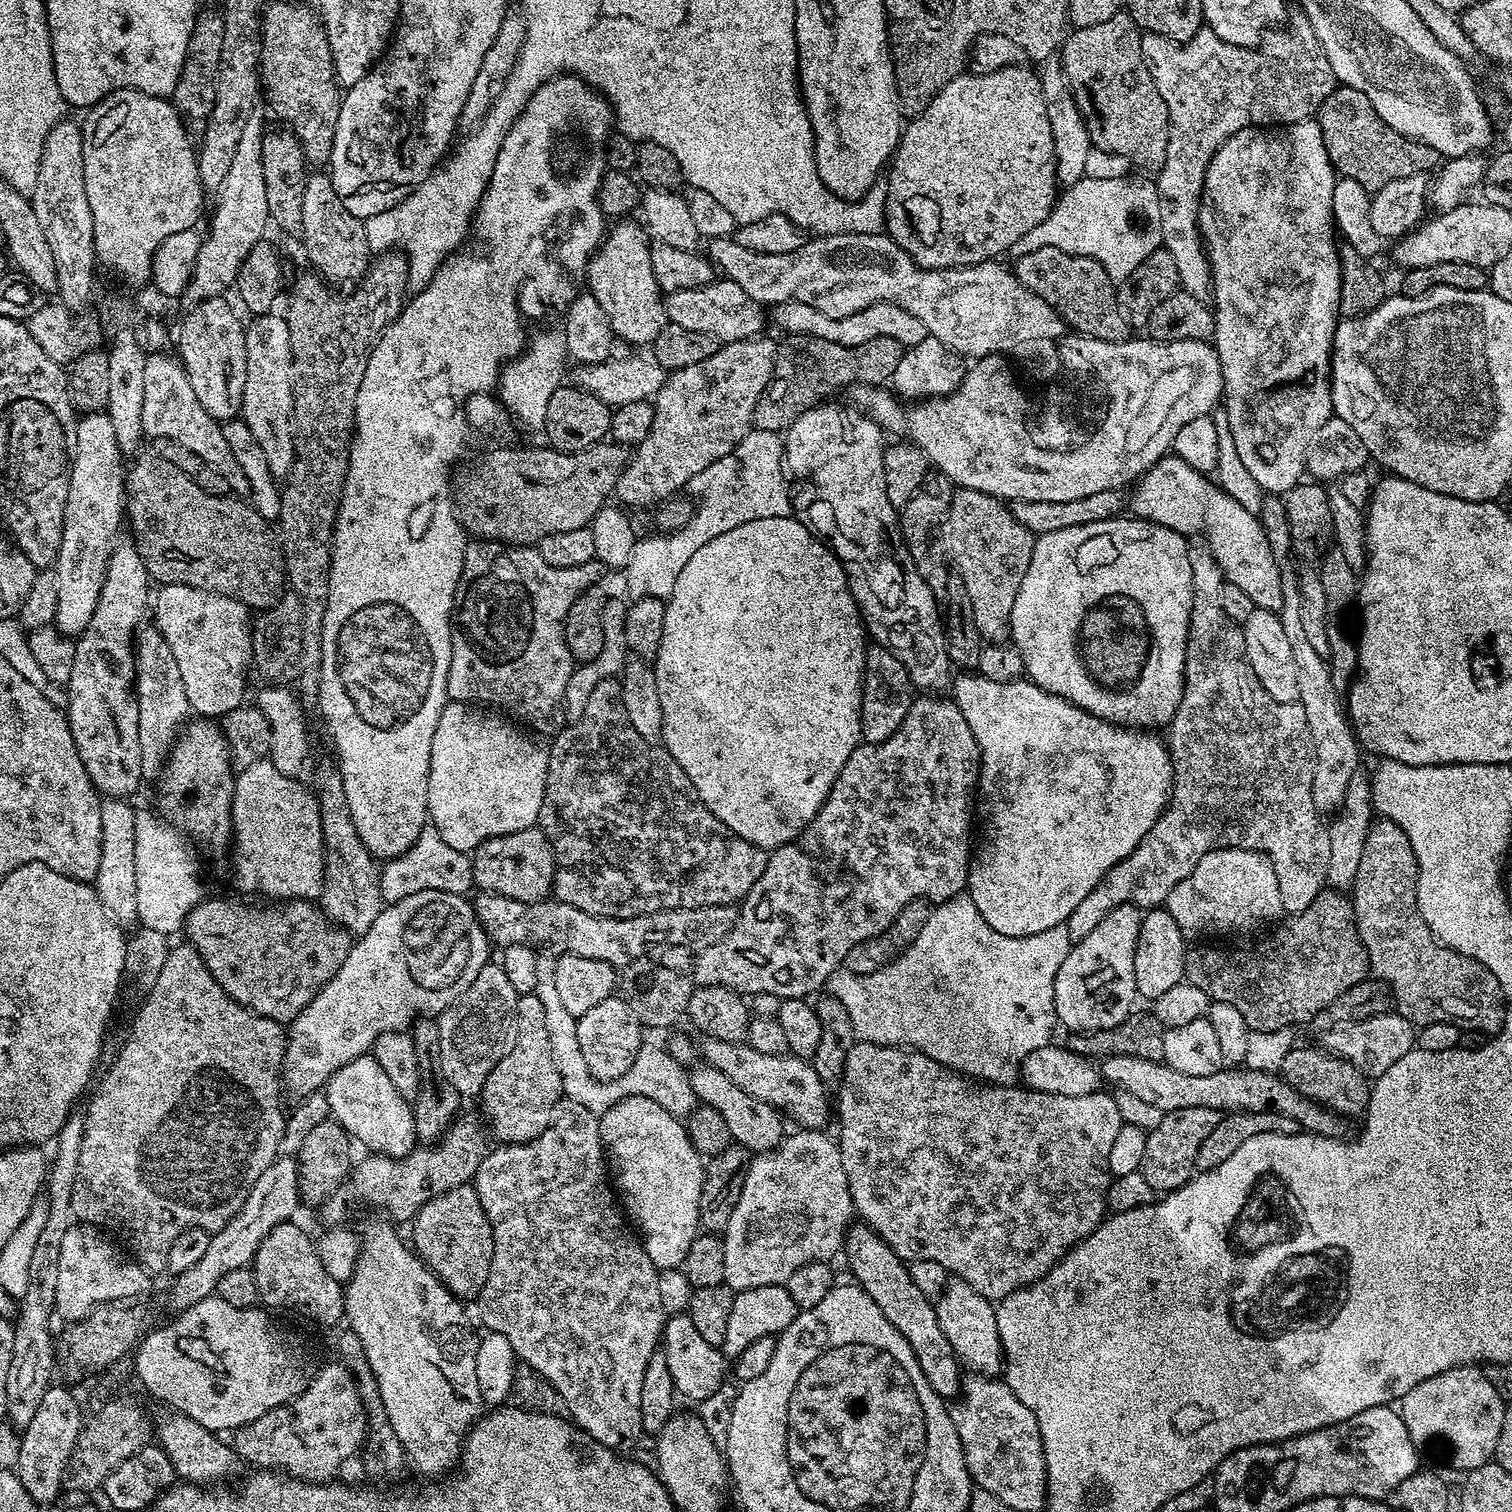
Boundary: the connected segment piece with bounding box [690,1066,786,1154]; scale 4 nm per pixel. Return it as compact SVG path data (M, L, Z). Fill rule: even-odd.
M701 1066L701 1068L691 1069L690 1079L692 1089L700 1104L708 1104L726 1121L726 1126L730 1130L733 1141L747 1148L753 1154L768 1152L776 1147L786 1135L785 1121L781 1113L773 1108L771 1104L762 1102L758 1098L750 1098L746 1090L738 1090L722 1070ZM784 1123L784 1124L783 1124Z

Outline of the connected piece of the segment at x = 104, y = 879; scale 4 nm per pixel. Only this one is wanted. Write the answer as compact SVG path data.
M108 798L100 805L102 814L102 862L98 866L98 874L94 881L94 887L98 898L105 910L112 915L112 919L121 926L135 925L138 921L138 902L136 900L134 883L134 814L136 808L128 805L124 798Z

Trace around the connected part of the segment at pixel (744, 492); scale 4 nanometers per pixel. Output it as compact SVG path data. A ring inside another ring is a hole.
M752 428L742 442L730 450L730 454L706 466L702 474L694 474L687 491L700 499L689 520L685 519L679 528L671 529L669 536L641 535L637 539L622 572L633 597L653 596L656 600L667 601L678 574L682 574L682 566L686 566L690 557L700 547L706 546L706 542L718 538L718 534L726 534L726 530L746 526L746 522L755 522L758 518L786 518L793 515L792 492L786 479L784 436L778 432Z

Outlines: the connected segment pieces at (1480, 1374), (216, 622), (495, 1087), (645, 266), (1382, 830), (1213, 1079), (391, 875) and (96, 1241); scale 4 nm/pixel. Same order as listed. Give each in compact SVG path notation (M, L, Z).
M1464 1364L1418 1382L1398 1401L1398 1411L1417 1446L1432 1444L1434 1451L1452 1459L1454 1467L1471 1470L1495 1457L1505 1403L1498 1390L1490 1386L1483 1367Z
M166 584L159 590L161 592L154 596L154 624L160 629L162 638L170 642L170 650L174 650L182 683L186 686L189 709L202 718L222 718L230 710L241 707L245 703L244 683L248 680L248 672L250 676L253 613L241 600L186 584Z
M535 994L521 995L516 1001L514 1046L510 1046L506 1058L490 1070L490 1078L486 1078L486 1086L482 1086L478 1097L478 1103L484 1107L483 1119L501 1145L525 1144L538 1138L538 1134L550 1126L552 1113L563 1096L550 1034L546 1034L546 1010L542 1010L542 1002Z
M624 218L607 229L600 247L592 254L586 273L587 291L596 299L596 307L612 327L613 337L629 346L651 346L668 325L662 293L654 278L654 266L650 266L650 236L632 218Z
M1380 818L1373 823L1362 850L1362 863L1350 889L1350 899L1356 929L1366 946L1368 967L1375 979L1383 982L1392 992L1392 1003L1396 1015L1406 1018L1413 1026L1434 1022L1450 1022L1462 1030L1473 1028L1479 1032L1495 1034L1504 1025L1506 997L1498 986L1498 978L1486 970L1474 958L1458 954L1436 939L1426 926L1416 905L1416 855L1406 834L1394 822Z
M1105 1056L1099 1065L1105 1081L1117 1084L1117 1089L1142 1098L1150 1106L1165 1112L1186 1110L1190 1106L1217 1108L1221 1114L1230 1112L1281 1112L1293 1120L1293 1125L1318 1136L1340 1138L1345 1135L1345 1121L1331 1109L1306 1097L1286 1083L1276 1072L1265 1072L1259 1067L1228 1066L1214 1074L1182 1074L1168 1064L1146 1058L1129 1056Z
M431 822L425 824L422 834L406 852L381 865L380 889L386 904L402 901L422 890L446 890L448 893L465 895L473 889L473 868L471 857L454 849L443 841L442 836Z
M76 1222L66 1230L66 1238L62 1238L62 1258L58 1258L56 1295L56 1312L64 1315L65 1321L75 1322L83 1316L89 1316L98 1304L108 1304L111 1300L131 1296L144 1296L147 1293L150 1276L144 1265L129 1258L115 1246L117 1247L94 1224Z

